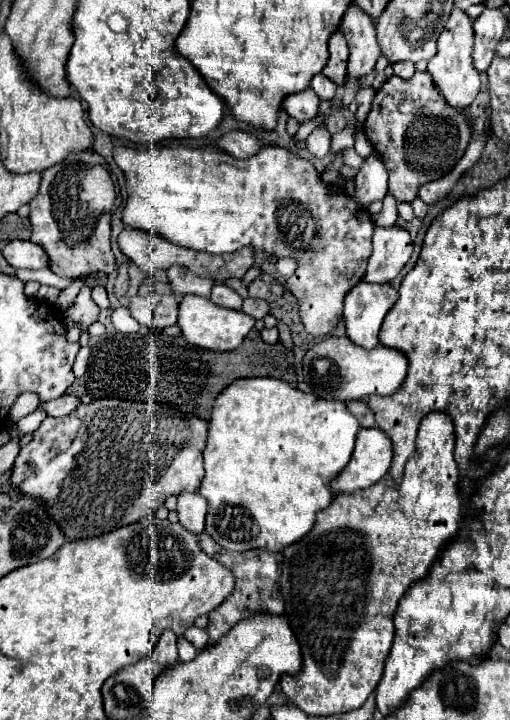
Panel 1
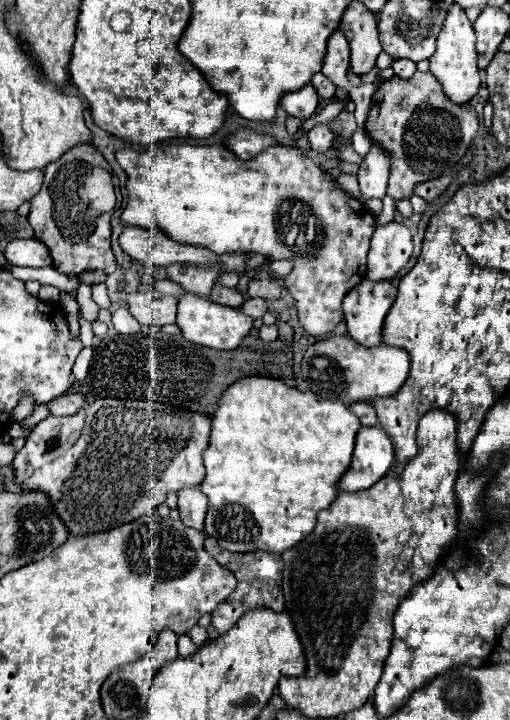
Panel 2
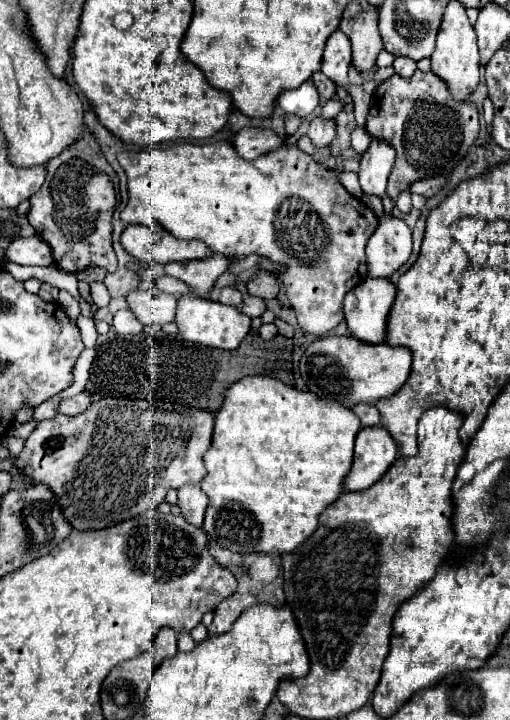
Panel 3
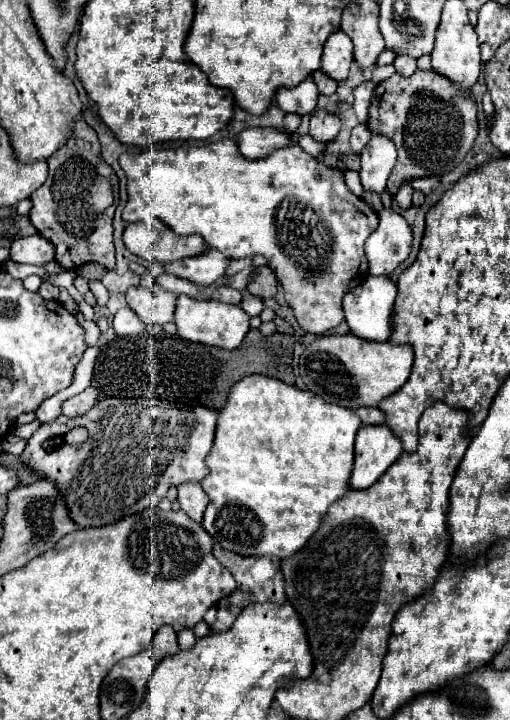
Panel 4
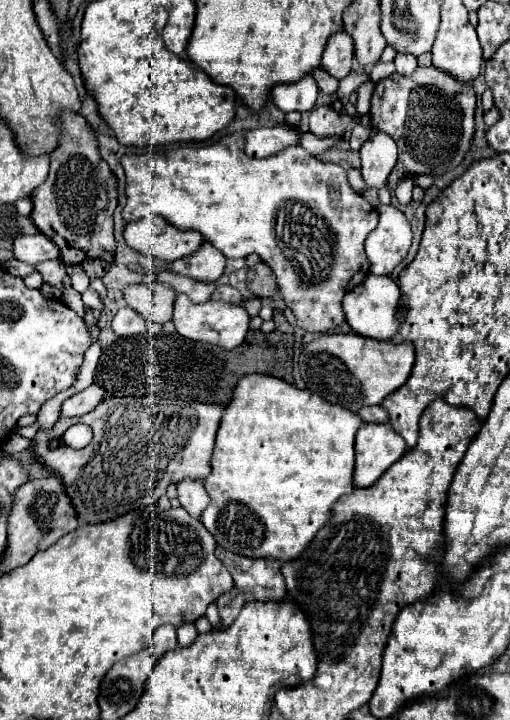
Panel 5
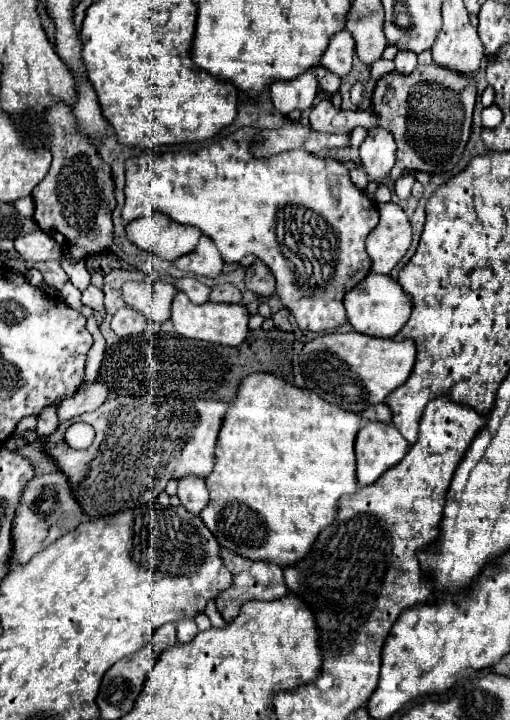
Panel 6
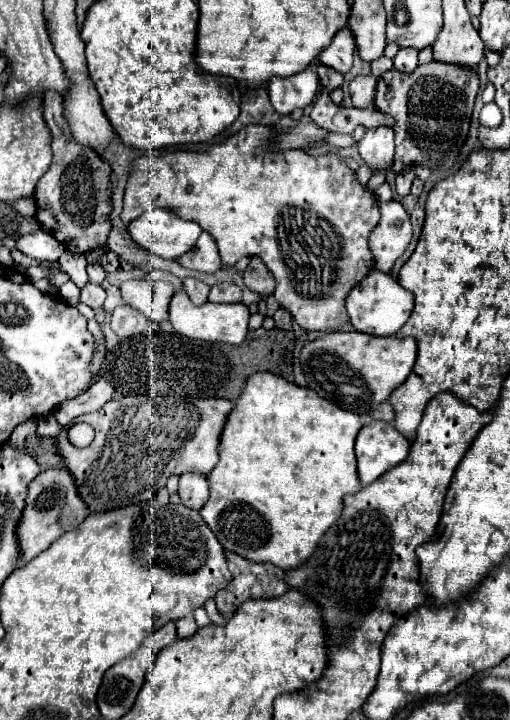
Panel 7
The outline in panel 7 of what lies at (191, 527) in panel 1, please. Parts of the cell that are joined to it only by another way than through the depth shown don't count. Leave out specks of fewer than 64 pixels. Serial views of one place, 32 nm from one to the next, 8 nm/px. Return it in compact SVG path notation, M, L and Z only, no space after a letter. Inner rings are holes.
M186 474L180 476L180 488L178 488L178 496L180 502L186 508L192 510L202 510L202 506L208 500L208 482L206 476L196 476L196 474Z

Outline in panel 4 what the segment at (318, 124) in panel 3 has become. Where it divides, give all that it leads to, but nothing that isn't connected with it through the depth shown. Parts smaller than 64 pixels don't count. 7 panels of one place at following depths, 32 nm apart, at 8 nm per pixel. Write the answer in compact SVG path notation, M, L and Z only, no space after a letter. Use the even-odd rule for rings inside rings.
M320 110L310 118L310 132L308 134L316 142L322 142L322 144L332 142L336 138L338 130L340 130L340 120L334 114L326 114L324 110Z

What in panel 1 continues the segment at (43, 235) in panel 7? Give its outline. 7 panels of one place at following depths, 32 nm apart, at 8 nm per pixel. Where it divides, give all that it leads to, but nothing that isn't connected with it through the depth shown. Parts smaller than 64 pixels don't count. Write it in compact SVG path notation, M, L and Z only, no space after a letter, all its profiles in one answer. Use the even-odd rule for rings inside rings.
M12 240L2 250L2 256L12 268L28 268L38 270L48 266L48 256L44 256L42 248L36 248L36 244L24 242L24 240Z

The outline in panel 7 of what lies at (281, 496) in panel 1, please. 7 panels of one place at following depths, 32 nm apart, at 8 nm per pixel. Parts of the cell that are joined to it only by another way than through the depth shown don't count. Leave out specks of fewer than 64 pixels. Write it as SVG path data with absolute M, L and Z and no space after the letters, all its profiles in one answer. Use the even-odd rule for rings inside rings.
M270 372L248 376L220 434L220 460L208 474L210 500L200 510L204 522L226 550L242 558L270 562L282 570L300 566L312 556L320 536L338 520L342 498L362 488L354 456L354 440L360 428L358 414L342 410L310 388L296 386Z

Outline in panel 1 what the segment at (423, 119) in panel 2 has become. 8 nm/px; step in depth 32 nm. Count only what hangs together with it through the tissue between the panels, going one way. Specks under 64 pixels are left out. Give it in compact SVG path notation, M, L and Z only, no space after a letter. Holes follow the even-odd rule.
M416 72L410 80L392 76L384 82L374 96L372 110L364 122L364 134L386 164L390 194L398 202L412 202L420 186L442 178L456 166L470 142L472 126L462 112L452 112L444 104L426 72Z

